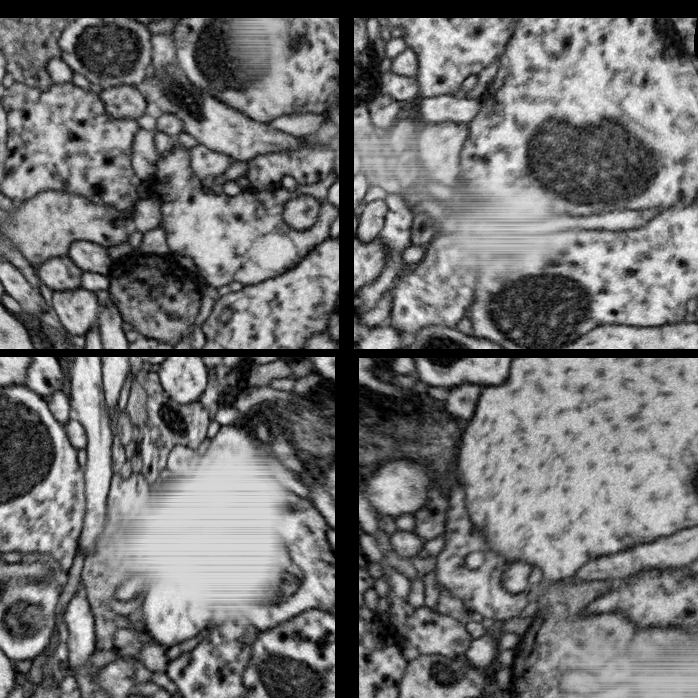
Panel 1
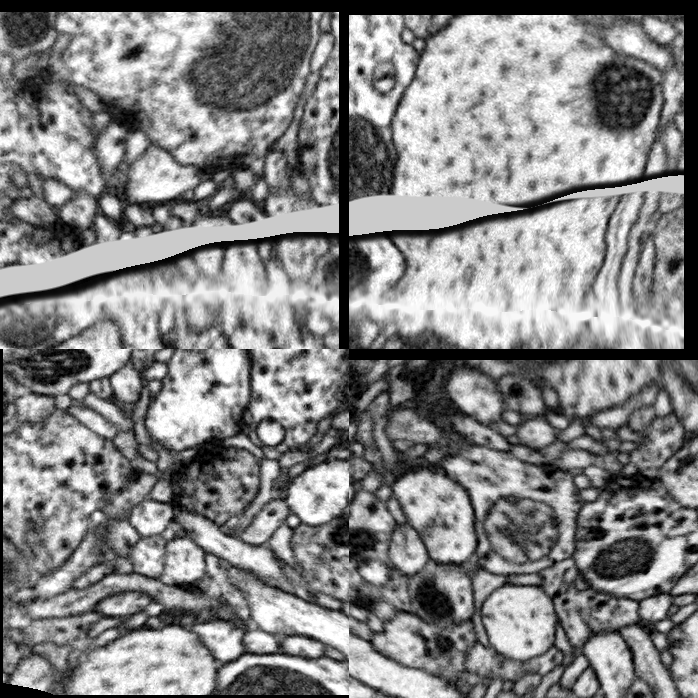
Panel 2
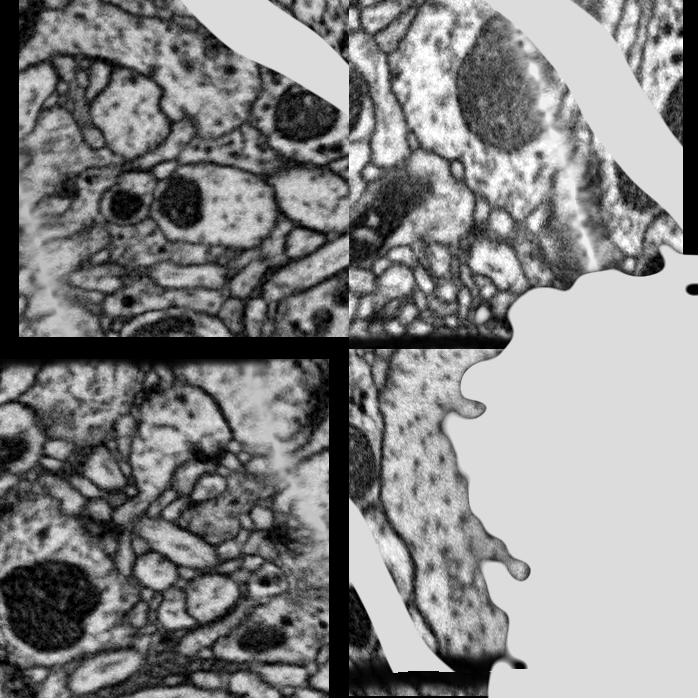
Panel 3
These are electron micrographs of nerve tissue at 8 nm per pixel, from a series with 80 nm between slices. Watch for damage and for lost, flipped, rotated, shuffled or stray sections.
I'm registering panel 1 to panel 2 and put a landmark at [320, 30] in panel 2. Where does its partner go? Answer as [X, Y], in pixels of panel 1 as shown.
[646, 210]

